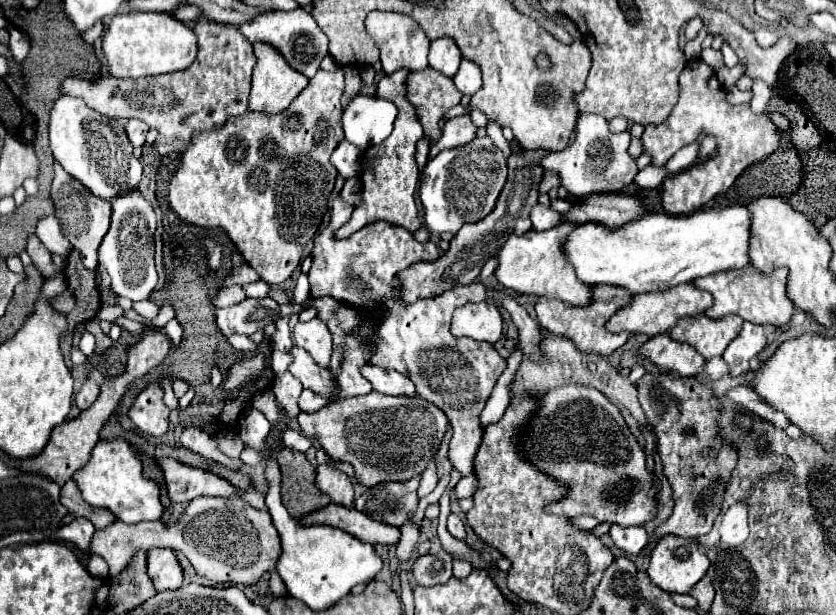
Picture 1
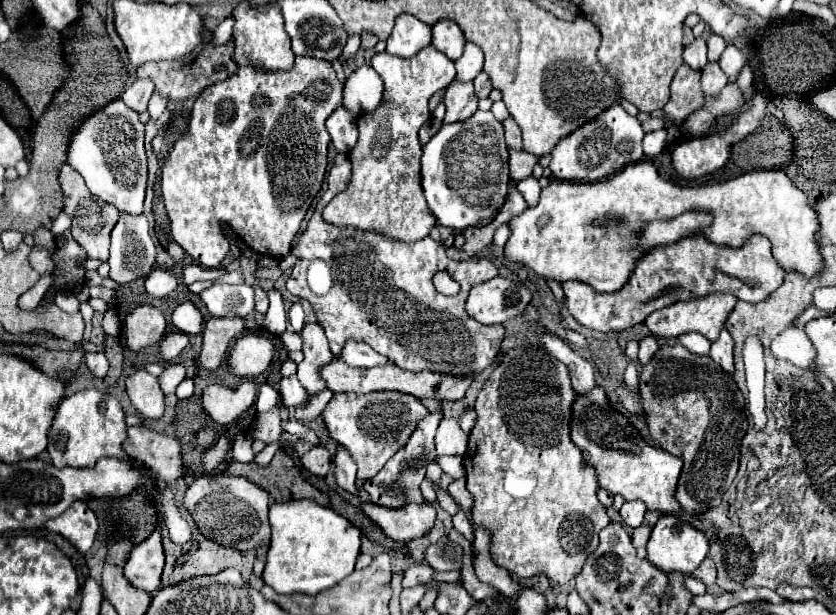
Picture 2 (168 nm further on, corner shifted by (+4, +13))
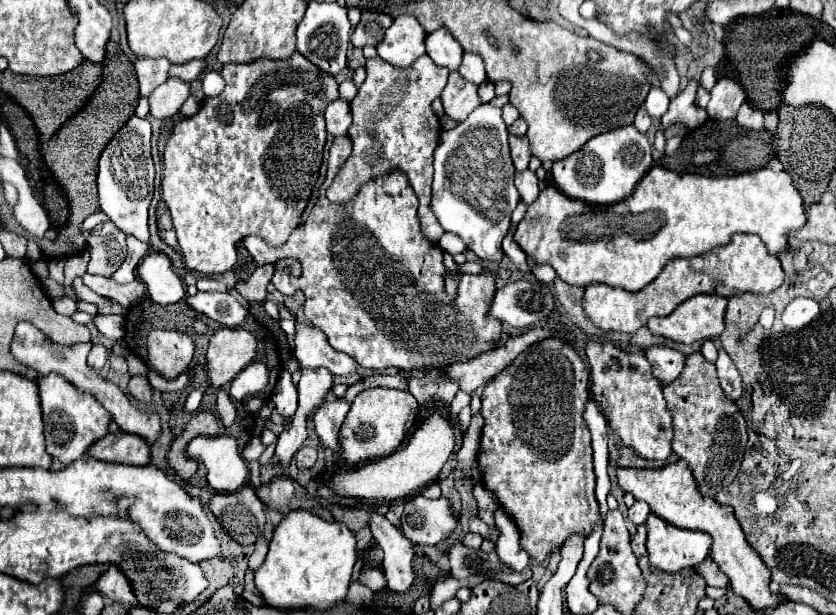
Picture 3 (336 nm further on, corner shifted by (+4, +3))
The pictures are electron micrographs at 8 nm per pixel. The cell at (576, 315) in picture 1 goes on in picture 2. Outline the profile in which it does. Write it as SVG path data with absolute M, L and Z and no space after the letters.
M754 235L736 249L714 245L704 237L688 237L682 245L674 245L674 249L652 249L638 261L628 283L614 293L598 293L582 281L566 281L564 307L584 327L596 331L626 331L660 307L710 293L732 293L742 301L758 303L776 291L782 281L784 269L772 257L770 241L764 235Z

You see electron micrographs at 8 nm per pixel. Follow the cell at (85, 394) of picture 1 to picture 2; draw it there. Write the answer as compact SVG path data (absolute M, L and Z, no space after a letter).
M96 351L96 353L86 353L84 355L84 361L88 365L88 369L96 375L96 377L104 377L108 373L108 359L102 351Z

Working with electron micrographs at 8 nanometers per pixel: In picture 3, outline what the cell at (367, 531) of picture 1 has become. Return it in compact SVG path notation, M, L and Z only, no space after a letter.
M414 495L406 501L400 529L412 545L436 545L448 539L454 527L456 519L452 517L448 499L426 499L424 495Z

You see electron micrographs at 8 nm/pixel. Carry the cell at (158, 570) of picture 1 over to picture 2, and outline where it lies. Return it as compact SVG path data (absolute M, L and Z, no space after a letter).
M156 529L146 541L132 549L124 565L124 577L132 587L150 593L160 587L162 569L164 569L162 535L160 529Z

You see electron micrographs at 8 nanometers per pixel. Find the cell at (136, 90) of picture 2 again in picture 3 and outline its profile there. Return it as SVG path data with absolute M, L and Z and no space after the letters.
M136 59L134 67L140 83L140 97L148 97L158 85L168 79L170 63L166 63L166 59Z

